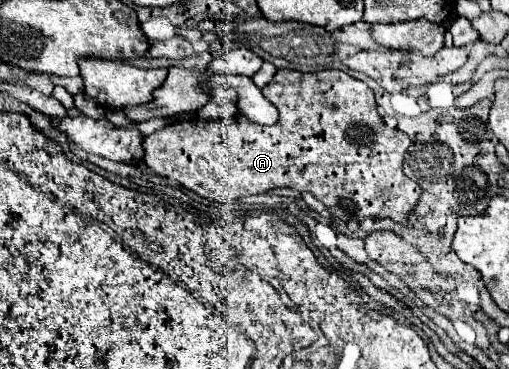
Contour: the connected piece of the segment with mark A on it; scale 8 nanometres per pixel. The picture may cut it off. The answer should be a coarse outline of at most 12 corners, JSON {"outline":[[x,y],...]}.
{"outline":[[279,69],[239,113],[145,137],[145,165],[217,203],[311,191],[407,221],[411,141],[337,69]]}

